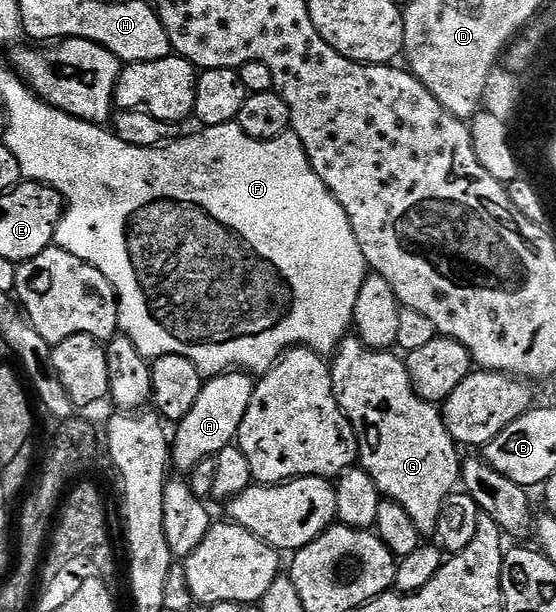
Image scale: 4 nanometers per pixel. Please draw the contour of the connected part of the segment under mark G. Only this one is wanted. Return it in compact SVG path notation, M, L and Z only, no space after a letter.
M356 335L346 336L337 346L332 358L334 361L331 361L333 390L343 415L353 424L360 468L371 475L382 498L399 503L423 535L433 535L437 531L443 503L458 488L463 457L457 454L459 446L447 431L440 408L432 401L424 401L415 392L404 360L396 355L393 351L367 347Z

